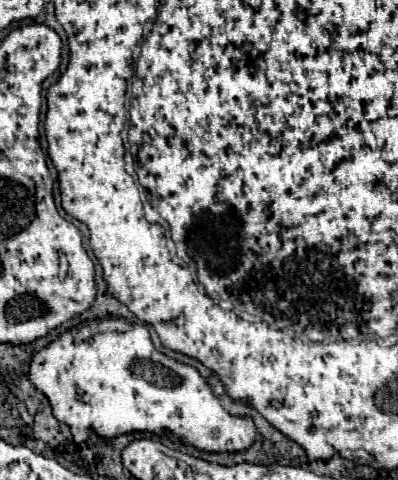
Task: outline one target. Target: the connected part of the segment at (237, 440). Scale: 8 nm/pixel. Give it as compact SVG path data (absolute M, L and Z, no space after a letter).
M134 326L128 332L102 332L88 342L76 342L74 334L66 332L32 358L30 382L50 400L54 416L58 422L68 424L72 434L94 432L102 438L116 438L128 432L152 432L158 436L172 432L184 440L182 444L202 452L242 452L258 436L252 418L234 416L222 408L218 396L196 368L156 350L146 326Z

